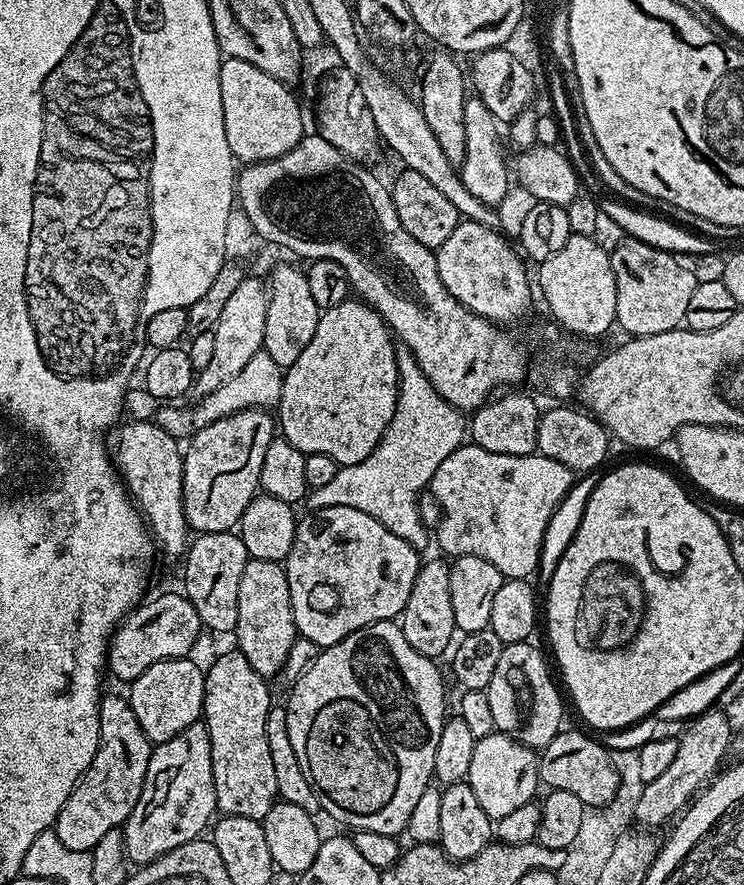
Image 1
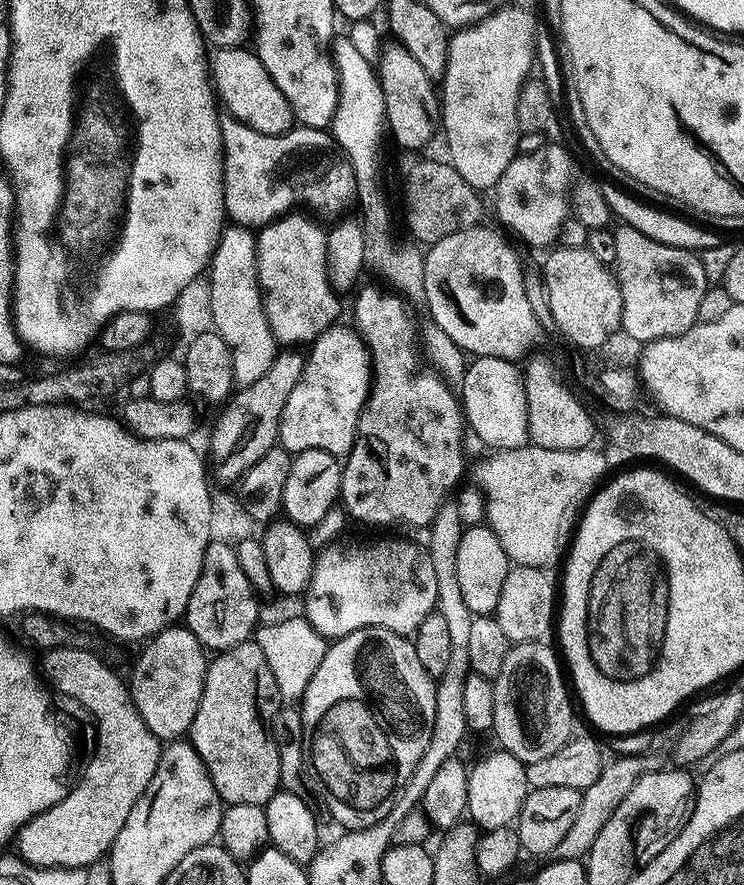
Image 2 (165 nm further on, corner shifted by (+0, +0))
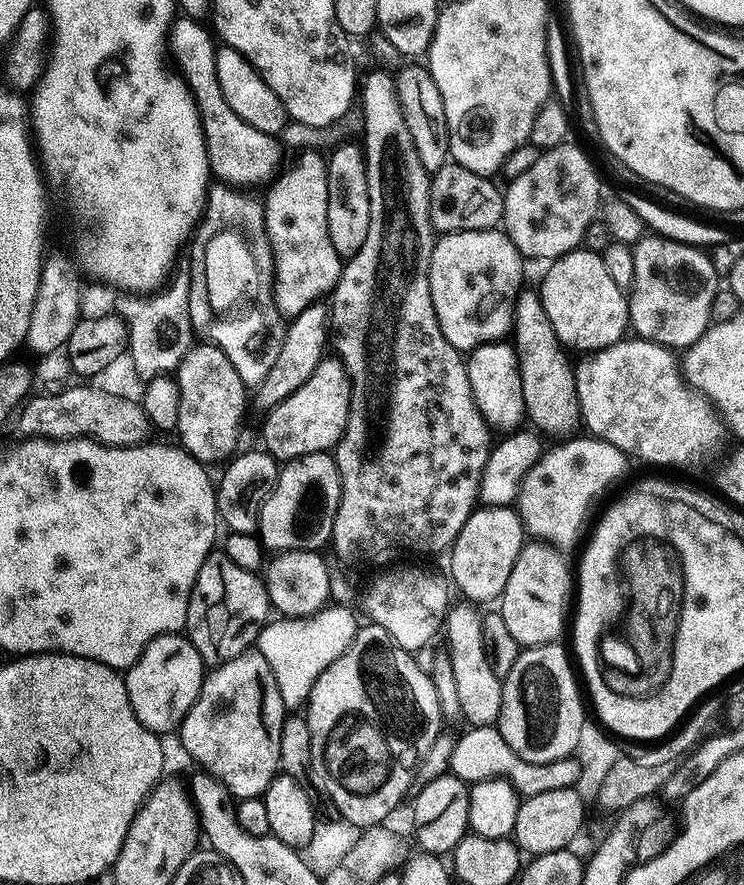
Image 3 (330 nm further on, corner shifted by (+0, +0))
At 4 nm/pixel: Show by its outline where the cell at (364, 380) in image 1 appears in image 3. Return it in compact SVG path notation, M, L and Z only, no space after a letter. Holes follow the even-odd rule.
M338 358L321 360L314 374L310 374L294 394L267 409L268 417L260 432L264 439L263 451L270 453L277 462L287 462L306 454L335 449L348 425L351 393L352 381L344 370L344 364Z

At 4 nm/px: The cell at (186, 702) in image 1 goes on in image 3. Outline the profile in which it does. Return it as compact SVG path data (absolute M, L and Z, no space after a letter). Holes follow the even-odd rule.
M165 634L154 637L146 650L142 650L138 662L134 662L134 666L127 669L124 676L126 694L130 694L130 706L134 706L138 722L157 734L175 733L186 718L190 706L194 706L204 685L205 675L204 659L187 635Z

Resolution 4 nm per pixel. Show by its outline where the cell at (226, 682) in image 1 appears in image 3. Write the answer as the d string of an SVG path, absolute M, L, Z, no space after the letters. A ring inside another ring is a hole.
M249 650L230 658L224 664L215 665L205 675L204 685L186 718L180 723L180 744L197 760L203 771L216 777L237 801L255 796L263 797L270 782L280 768L280 739L286 719L286 709L278 690L278 682L260 651Z

